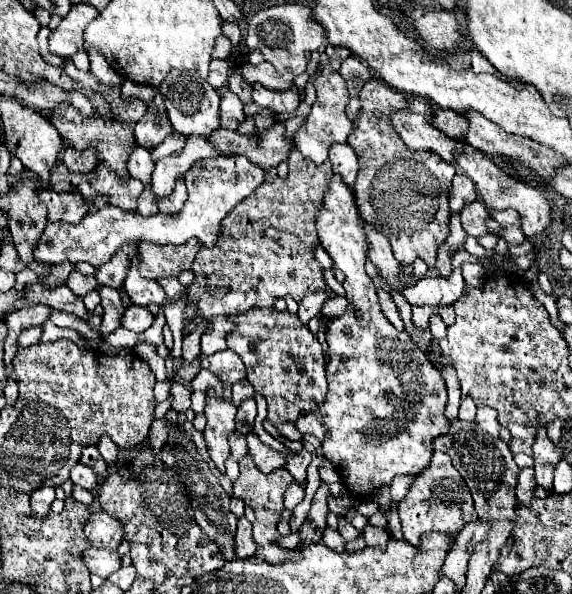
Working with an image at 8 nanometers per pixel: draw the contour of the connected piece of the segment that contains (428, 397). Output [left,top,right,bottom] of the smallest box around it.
[296,176,450,498]

